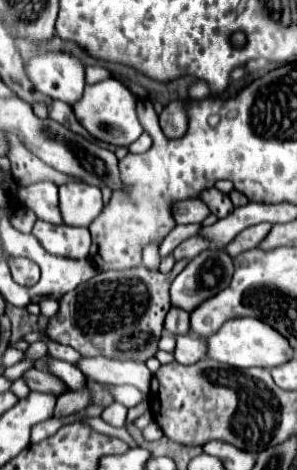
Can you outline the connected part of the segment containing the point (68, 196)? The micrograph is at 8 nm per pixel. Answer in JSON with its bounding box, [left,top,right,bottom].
[59,181,101,227]

